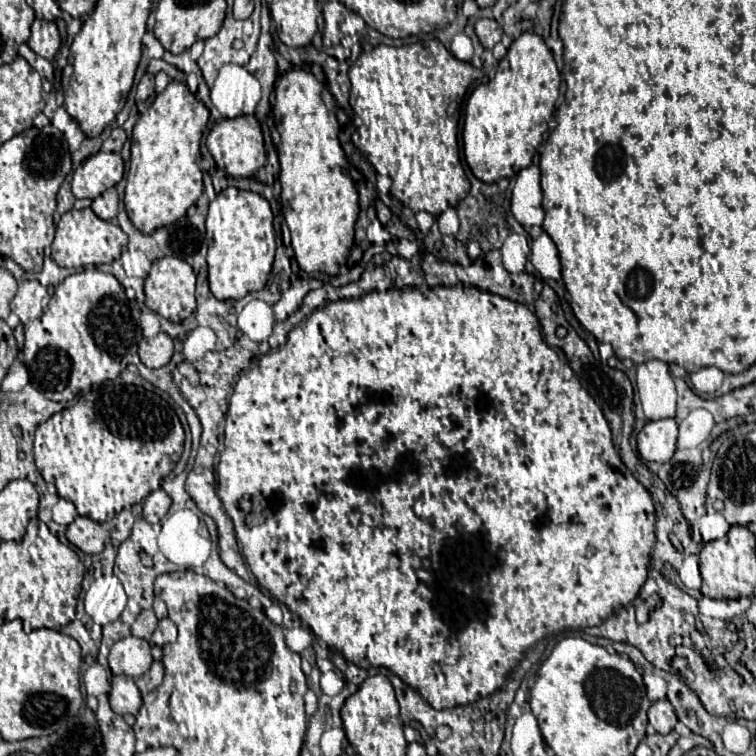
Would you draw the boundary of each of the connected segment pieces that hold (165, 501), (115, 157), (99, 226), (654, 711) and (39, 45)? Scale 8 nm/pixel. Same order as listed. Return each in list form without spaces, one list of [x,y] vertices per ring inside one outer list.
[[[162,489],[152,491],[144,501],[144,519],[148,523],[160,523],[160,519],[166,517],[170,505],[172,505],[172,499],[168,497],[168,493],[164,493]]]
[[[98,151],[88,157],[72,179],[72,193],[76,199],[96,199],[96,195],[114,187],[124,177],[124,161],[118,153]]]
[[[72,209],[64,213],[60,223],[56,225],[56,239],[52,243],[52,259],[66,269],[112,263],[120,259],[120,253],[126,247],[126,243],[128,243],[128,237],[118,225],[96,217],[92,209],[80,209],[80,211]]]
[[[668,699],[656,701],[650,711],[648,711],[648,721],[650,725],[658,731],[658,733],[670,733],[674,729],[674,725],[678,723],[676,713],[672,703],[668,703]]]
[[[36,19],[32,23],[32,35],[28,39],[28,45],[40,57],[44,57],[48,61],[54,61],[54,57],[56,57],[56,53],[60,49],[60,33],[58,33],[56,23]]]

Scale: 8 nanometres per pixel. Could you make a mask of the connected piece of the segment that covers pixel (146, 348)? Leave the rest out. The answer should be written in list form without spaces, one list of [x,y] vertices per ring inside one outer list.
[[[158,333],[152,339],[142,339],[138,349],[140,361],[152,369],[164,367],[172,359],[172,353],[174,353],[174,343],[166,333]]]

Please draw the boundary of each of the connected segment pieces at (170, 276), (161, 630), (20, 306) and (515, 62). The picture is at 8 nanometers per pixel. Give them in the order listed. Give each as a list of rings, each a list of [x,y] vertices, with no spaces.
[[[162,257],[152,263],[152,269],[144,281],[146,307],[162,315],[172,323],[180,323],[196,311],[196,273],[192,267],[178,257]]]
[[[160,619],[156,631],[150,639],[150,645],[164,647],[166,643],[174,643],[174,641],[176,641],[176,625],[170,619]]]
[[[26,279],[20,283],[16,297],[12,299],[12,313],[20,317],[22,323],[28,323],[44,313],[48,307],[50,295],[36,279]]]
[[[524,31],[508,47],[508,53],[498,63],[496,77],[476,87],[466,105],[464,121],[464,155],[472,173],[486,181],[496,183],[502,177],[514,177],[522,167],[532,163],[534,153],[548,131],[556,99],[560,95],[560,71],[554,55],[544,39],[534,31]]]

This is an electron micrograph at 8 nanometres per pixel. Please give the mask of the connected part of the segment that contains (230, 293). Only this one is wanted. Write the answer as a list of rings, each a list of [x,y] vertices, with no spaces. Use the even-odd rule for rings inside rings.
[[[228,187],[210,203],[208,219],[206,219],[206,241],[208,241],[208,283],[210,291],[216,299],[242,299],[250,291],[260,291],[266,285],[274,263],[274,225],[270,203],[254,191],[242,191],[236,187]]]

